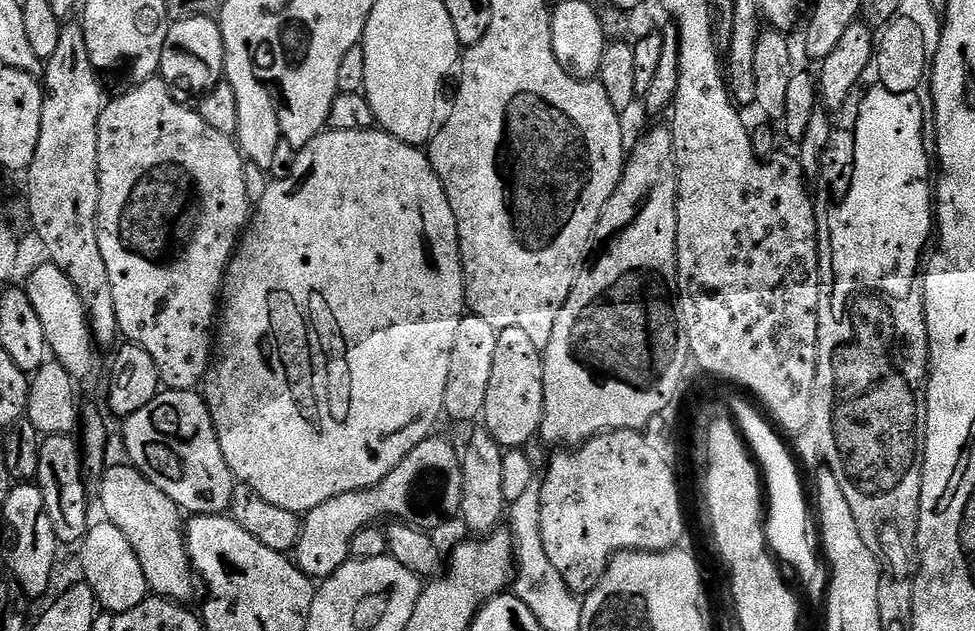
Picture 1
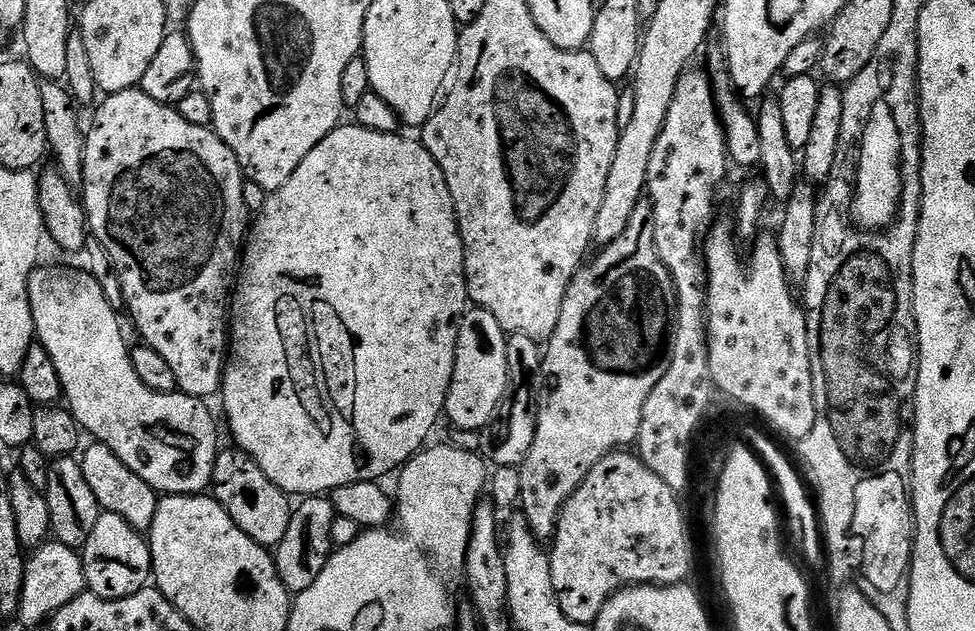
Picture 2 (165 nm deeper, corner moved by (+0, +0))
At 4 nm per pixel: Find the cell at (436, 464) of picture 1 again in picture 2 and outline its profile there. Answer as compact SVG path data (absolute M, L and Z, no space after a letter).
M323 495L301 499L295 505L290 526L286 529L286 538L282 538L282 542L274 549L276 569L289 592L295 594L314 586L314 578L322 574L328 557L334 551L332 527L336 517L331 499Z

